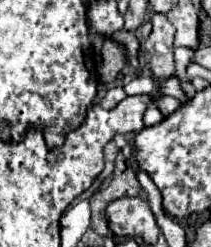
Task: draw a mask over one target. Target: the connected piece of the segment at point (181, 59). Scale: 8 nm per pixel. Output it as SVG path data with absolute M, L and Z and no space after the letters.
M175 48L175 76L177 78L185 78L185 68L189 66L189 62L191 62L191 58L193 58L193 50L191 48Z

